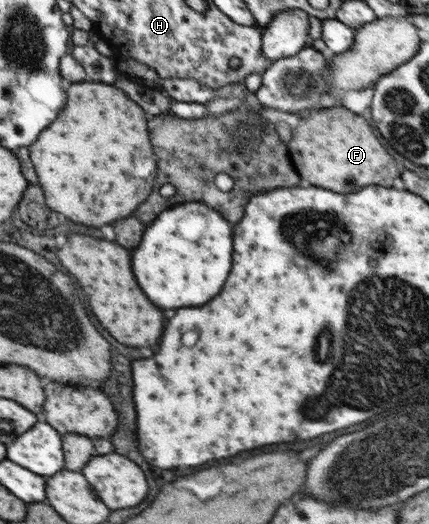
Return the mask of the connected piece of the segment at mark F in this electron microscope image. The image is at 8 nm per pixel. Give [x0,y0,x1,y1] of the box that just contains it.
[287,106,400,192]

